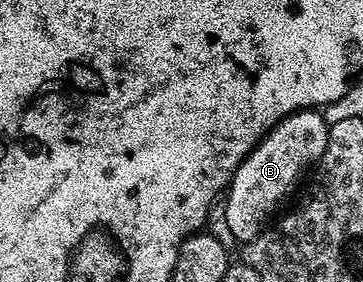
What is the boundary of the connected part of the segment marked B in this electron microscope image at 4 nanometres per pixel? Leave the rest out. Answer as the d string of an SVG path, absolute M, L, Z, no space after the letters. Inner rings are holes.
M319 111L293 112L274 125L267 136L252 149L252 153L240 163L232 176L232 183L226 189L228 201L222 208L226 226L230 226L230 234L234 234L237 242L253 240L264 231L273 219L272 211L279 206L280 199L295 186L296 179L323 156L328 145L329 127Z

